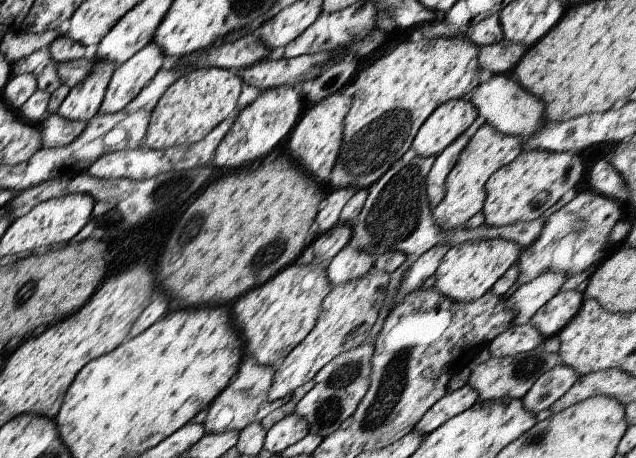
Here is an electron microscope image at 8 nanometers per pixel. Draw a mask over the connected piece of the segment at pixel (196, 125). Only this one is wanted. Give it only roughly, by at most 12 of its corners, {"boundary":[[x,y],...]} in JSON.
{"boundary":[[182,74],[152,110],[143,146],[204,139],[236,108],[242,77]]}

